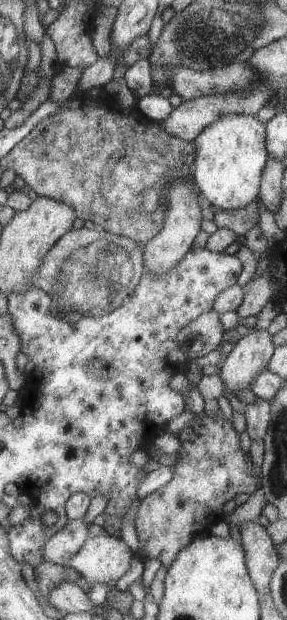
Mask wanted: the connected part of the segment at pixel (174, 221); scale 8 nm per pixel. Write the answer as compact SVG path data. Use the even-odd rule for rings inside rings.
M184 177L174 179L170 186L167 186L167 201L169 209L165 214L165 225L156 237L151 238L145 246L145 261L150 273L161 275L172 270L186 253L194 247L197 234L200 233L202 214L200 214L200 200L198 200L198 187L196 184L187 181Z

